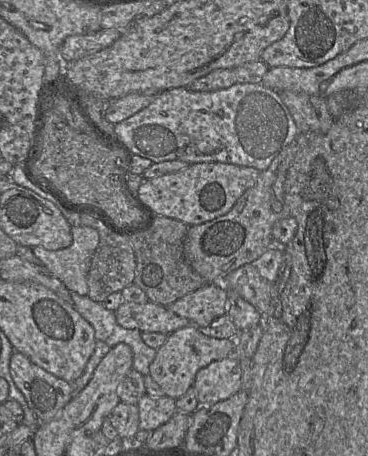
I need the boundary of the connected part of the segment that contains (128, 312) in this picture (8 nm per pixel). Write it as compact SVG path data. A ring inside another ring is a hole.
M151 301L145 303L124 302L114 312L116 321L121 327L140 332L169 335L178 329L192 325L188 319Z

